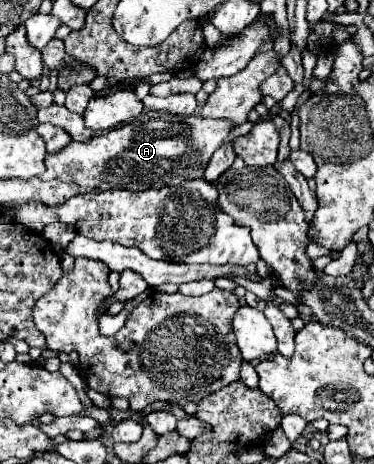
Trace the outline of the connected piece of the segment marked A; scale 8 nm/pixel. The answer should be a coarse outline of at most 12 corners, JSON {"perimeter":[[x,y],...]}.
{"perimeter":[[145,109],[39,179],[145,191],[201,179],[231,121]]}

